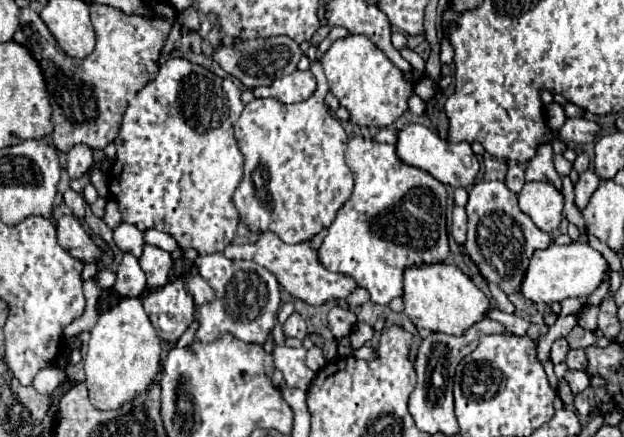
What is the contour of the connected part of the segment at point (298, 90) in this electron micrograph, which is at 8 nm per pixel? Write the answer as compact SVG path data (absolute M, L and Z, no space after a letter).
M294 71L276 79L270 87L252 89L254 97L272 97L280 103L298 103L308 99L316 91L316 79L310 71Z

